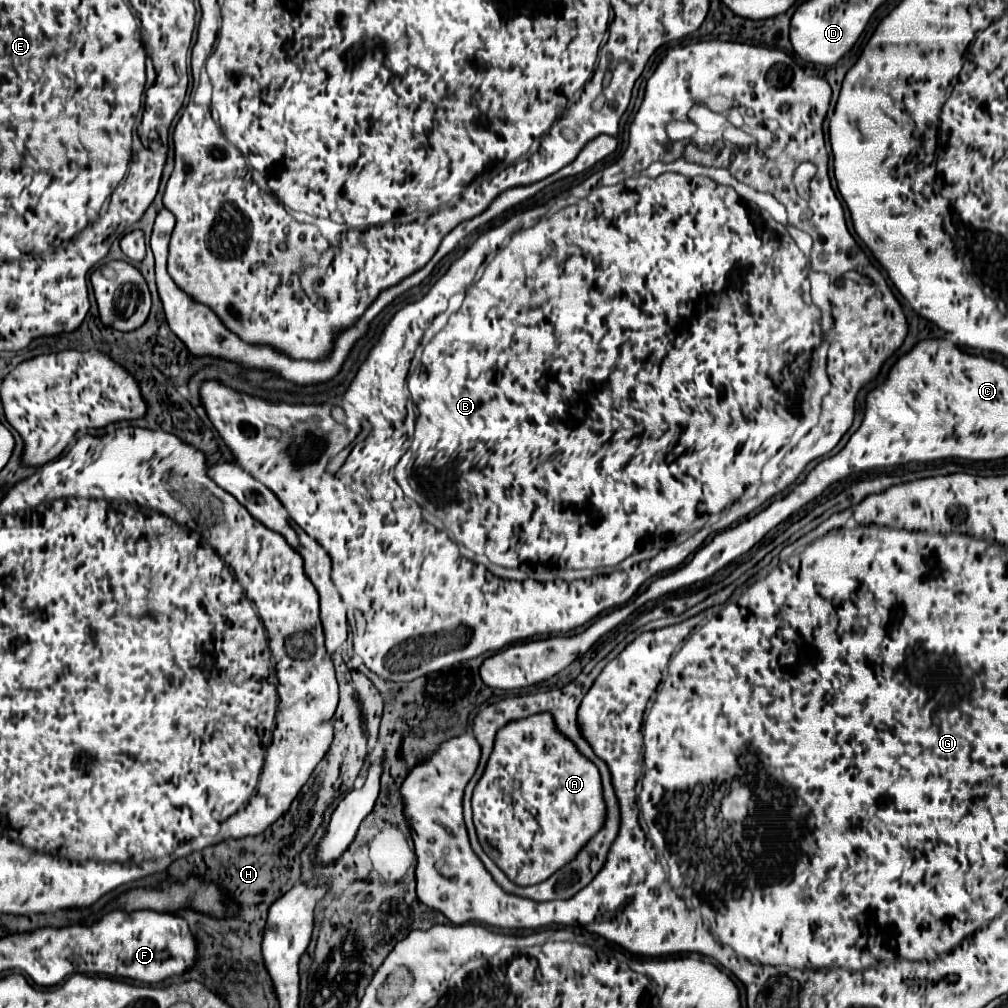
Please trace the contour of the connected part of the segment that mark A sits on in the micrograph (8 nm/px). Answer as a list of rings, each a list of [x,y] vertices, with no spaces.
[[[551,712],[511,720],[497,732],[485,772],[473,790],[473,822],[479,840],[487,842],[483,848],[491,852],[489,846],[493,846],[499,852],[497,866],[511,882],[517,886],[545,882],[549,874],[555,874],[565,864],[569,864],[579,854],[579,850],[583,850],[583,846],[601,830],[601,824],[607,818],[605,812],[607,808],[597,766],[585,758],[577,746],[557,728]]]

